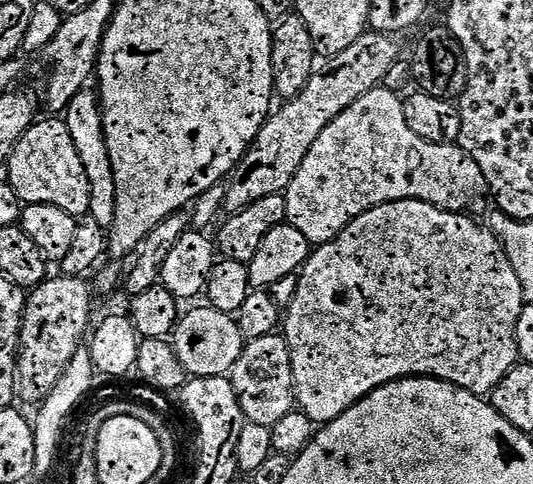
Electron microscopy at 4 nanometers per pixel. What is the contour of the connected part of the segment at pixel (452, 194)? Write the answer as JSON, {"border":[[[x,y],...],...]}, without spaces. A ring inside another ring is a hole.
{"border":[[[383,85],[374,87],[321,129],[321,137],[313,141],[313,149],[309,149],[305,161],[301,161],[301,169],[297,169],[297,177],[293,177],[285,193],[286,222],[295,227],[297,233],[305,233],[312,245],[333,241],[351,222],[361,217],[361,213],[369,213],[369,209],[377,205],[416,199],[446,211],[467,213],[485,195],[483,174],[477,161],[454,143],[430,143],[417,137],[417,133],[409,129],[409,121],[405,121],[403,99],[385,88]]]}

